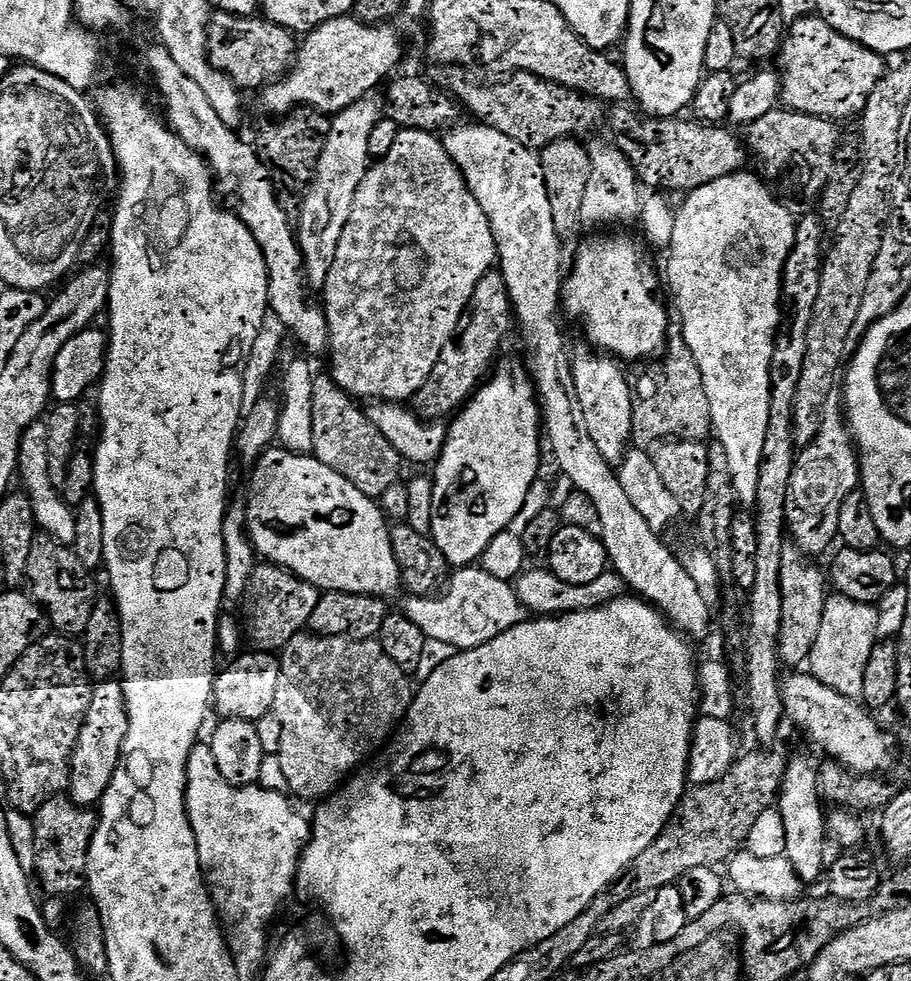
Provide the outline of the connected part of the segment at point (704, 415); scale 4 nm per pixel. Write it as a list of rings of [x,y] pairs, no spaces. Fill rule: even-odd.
[[[660,362],[653,363],[652,372],[635,381],[640,389],[640,400],[632,398],[632,444],[655,445],[670,440],[707,441],[713,435],[710,418],[710,398],[706,398],[706,386],[699,372],[676,372],[676,368],[664,368]]]

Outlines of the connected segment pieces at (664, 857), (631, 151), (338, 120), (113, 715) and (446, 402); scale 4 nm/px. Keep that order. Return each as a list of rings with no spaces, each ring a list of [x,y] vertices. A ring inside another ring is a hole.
[[[780,746],[756,751],[760,752],[748,752],[745,756],[743,753],[732,765],[731,771],[717,781],[689,787],[672,815],[672,821],[653,844],[638,854],[631,869],[620,877],[619,887],[656,893],[659,888],[673,887],[682,874],[695,870],[697,866],[720,866],[741,851],[762,812],[777,803],[784,772],[790,761],[789,753],[784,753]]]
[[[616,106],[608,116],[611,139],[622,150],[636,171],[636,178],[648,190],[666,190],[687,194],[706,182],[745,171],[750,152],[728,126],[705,126],[695,119],[645,118],[635,107]]]
[[[365,98],[354,102],[346,110],[335,113],[331,117],[332,125],[326,140],[326,150],[316,167],[316,176],[312,179],[312,189],[299,210],[294,231],[300,242],[300,253],[304,259],[304,274],[309,289],[323,289],[326,278],[330,274],[330,266],[334,266],[334,254],[338,254],[338,242],[342,242],[342,230],[346,230],[346,222],[350,222],[350,214],[354,210],[354,194],[358,194],[358,186],[362,186],[362,178],[367,174],[373,156],[370,152],[370,134],[382,119],[382,104],[376,98]]]
[[[116,678],[97,683],[93,687],[90,710],[86,714],[72,755],[72,773],[67,795],[71,796],[75,804],[81,804],[83,808],[99,805],[124,758],[124,743],[130,728],[131,718],[123,683]]]
[[[498,270],[490,271],[484,275],[482,282],[478,282],[468,309],[460,320],[459,332],[450,342],[446,342],[442,354],[438,356],[438,362],[434,362],[430,378],[426,378],[422,390],[415,394],[414,408],[421,420],[445,421],[446,416],[451,417],[457,413],[476,395],[481,385],[489,379],[501,355],[500,347],[507,342],[508,335],[512,332],[512,320],[514,324],[512,299],[510,290],[506,288],[506,278],[502,278]]]

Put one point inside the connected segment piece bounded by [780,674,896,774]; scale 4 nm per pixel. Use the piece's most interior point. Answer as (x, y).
(845, 728)

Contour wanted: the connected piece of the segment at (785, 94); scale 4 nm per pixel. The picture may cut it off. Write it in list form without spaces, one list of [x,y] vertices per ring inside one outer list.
[[[816,14],[790,24],[778,53],[779,60],[784,67],[780,85],[783,103],[793,112],[822,116],[833,122],[859,117],[886,73],[881,53],[871,52],[856,40],[846,38]]]

